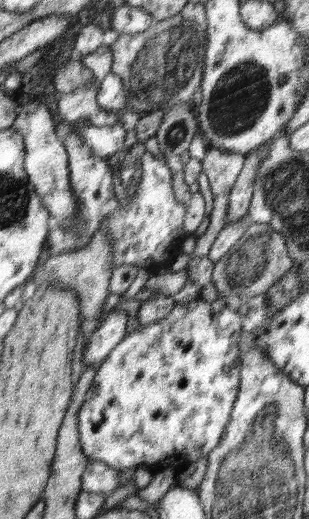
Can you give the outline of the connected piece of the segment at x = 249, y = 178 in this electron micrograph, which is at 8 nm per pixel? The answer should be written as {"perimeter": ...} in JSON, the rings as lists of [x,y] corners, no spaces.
{"perimeter":[[[285,127],[280,130],[279,133],[276,133],[274,137],[258,146],[257,150],[254,150],[247,158],[245,158],[243,168],[240,170],[236,183],[232,186],[229,193],[225,225],[228,225],[228,223],[236,223],[238,219],[242,219],[244,215],[247,215],[250,210],[251,199],[254,197],[255,179],[258,177],[259,168],[261,167],[265,156],[263,147],[271,145],[276,137],[279,137],[280,134],[284,133]]]}

